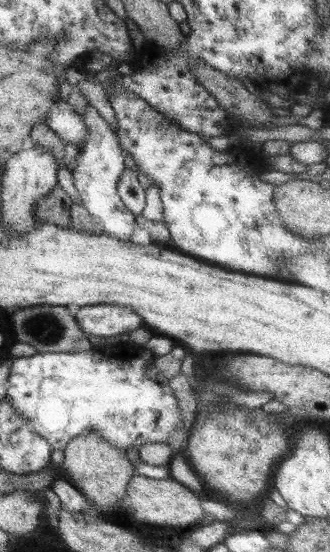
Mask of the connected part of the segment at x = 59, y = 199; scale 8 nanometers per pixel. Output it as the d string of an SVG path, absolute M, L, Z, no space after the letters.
M58 183L49 194L36 203L32 213L39 221L53 223L61 227L71 227L69 210L72 204L72 198Z

